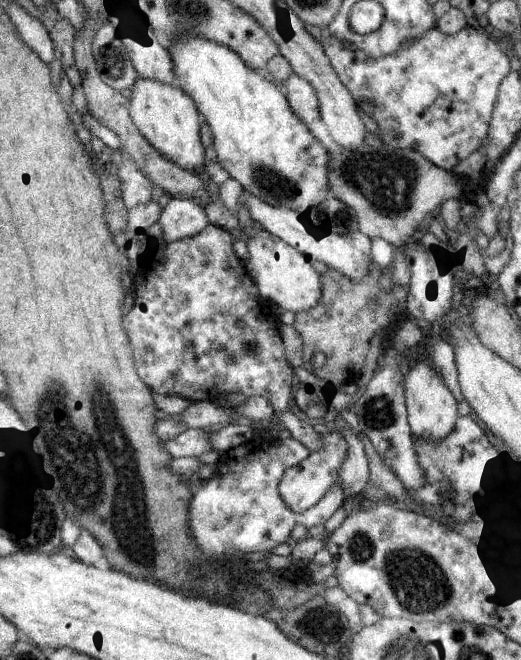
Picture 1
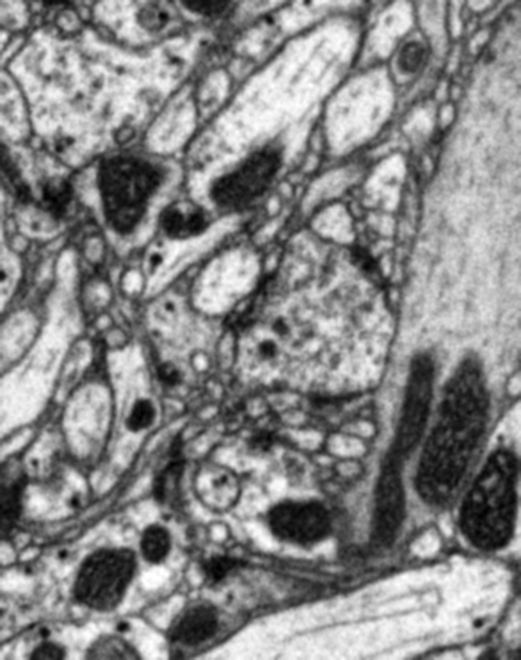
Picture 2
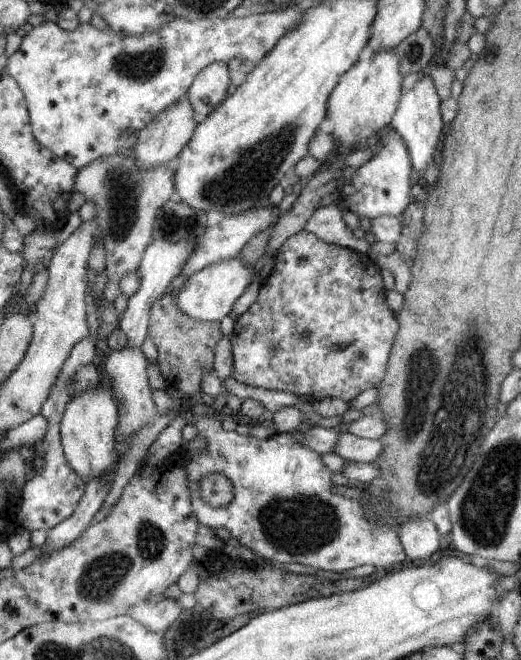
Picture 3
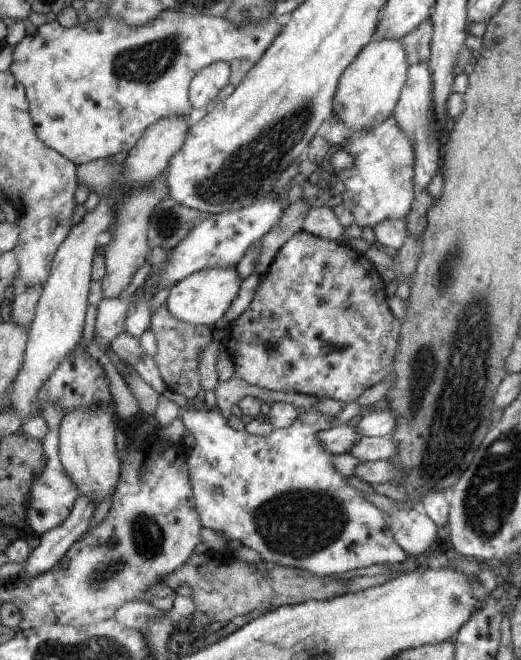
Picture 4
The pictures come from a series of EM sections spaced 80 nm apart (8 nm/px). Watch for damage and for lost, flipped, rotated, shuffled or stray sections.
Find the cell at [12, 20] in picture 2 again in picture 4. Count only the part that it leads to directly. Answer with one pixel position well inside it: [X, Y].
[7, 5]

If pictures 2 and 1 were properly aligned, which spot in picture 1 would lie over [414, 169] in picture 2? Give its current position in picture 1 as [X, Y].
[106, 169]

